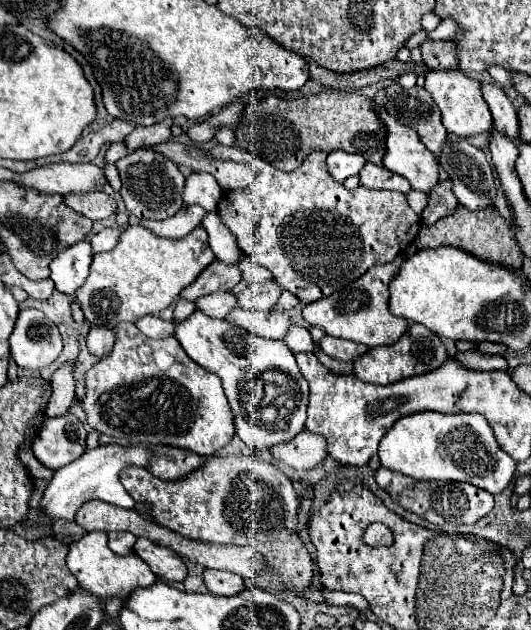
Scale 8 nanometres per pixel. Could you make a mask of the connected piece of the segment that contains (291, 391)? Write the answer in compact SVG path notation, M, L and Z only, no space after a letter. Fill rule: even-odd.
M198 310L176 324L176 338L182 344L184 352L200 364L204 370L216 374L222 380L226 398L234 412L236 434L254 450L268 450L276 444L290 442L296 434L304 430L306 422L306 406L308 406L308 382L300 374L294 354L282 340L266 340L246 334L246 330L238 330L236 326L226 324L226 320L212 320L206 314L198 314Z

